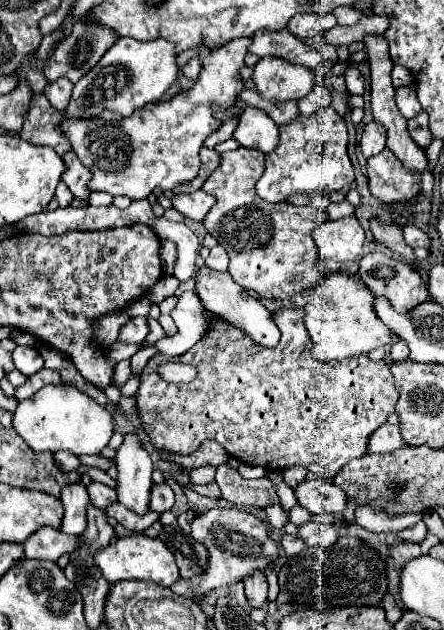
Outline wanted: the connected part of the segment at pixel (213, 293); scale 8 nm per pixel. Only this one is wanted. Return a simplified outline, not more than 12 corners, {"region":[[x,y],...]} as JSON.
{"region":[[206,264],[194,292],[202,304],[272,348],[280,330],[260,300]]}

